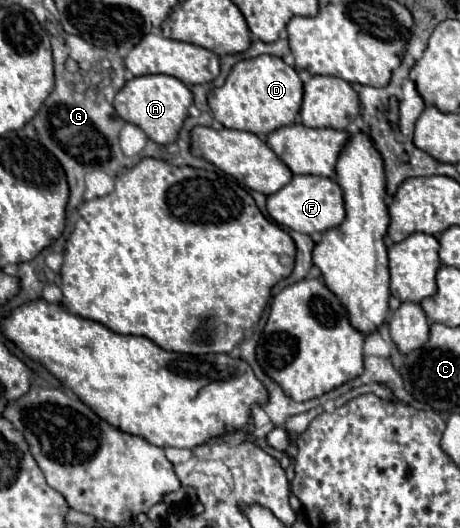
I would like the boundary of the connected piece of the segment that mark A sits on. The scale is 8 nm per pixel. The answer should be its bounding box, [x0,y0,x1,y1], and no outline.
[115,75,193,143]

